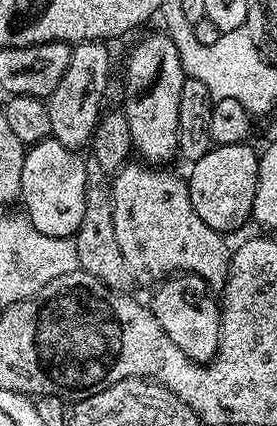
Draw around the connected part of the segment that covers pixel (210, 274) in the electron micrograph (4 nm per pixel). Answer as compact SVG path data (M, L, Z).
M133 160L121 167L111 178L113 191L113 215L115 216L115 236L119 239L119 248L123 251L123 260L131 268L134 283L152 287L166 278L180 274L198 274L211 288L224 287L229 278L229 260L231 246L218 230L207 228L195 208L191 205L189 184L184 177L172 174L169 168L158 168Z

